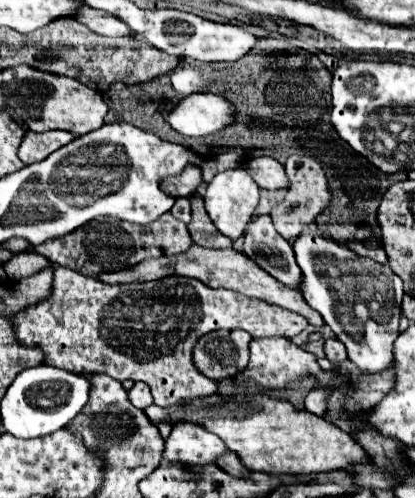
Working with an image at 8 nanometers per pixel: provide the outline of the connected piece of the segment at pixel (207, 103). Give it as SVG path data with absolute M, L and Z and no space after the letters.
M193 93L179 101L169 113L169 123L175 131L187 137L203 137L215 133L233 121L235 107L213 93Z

